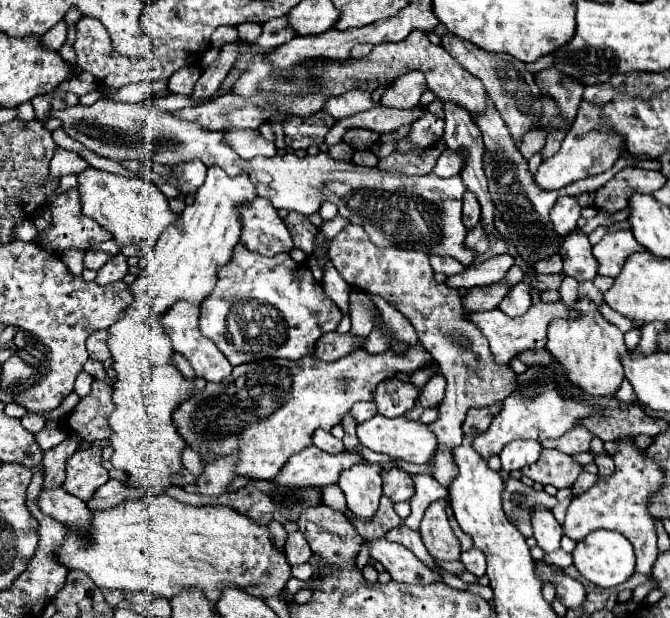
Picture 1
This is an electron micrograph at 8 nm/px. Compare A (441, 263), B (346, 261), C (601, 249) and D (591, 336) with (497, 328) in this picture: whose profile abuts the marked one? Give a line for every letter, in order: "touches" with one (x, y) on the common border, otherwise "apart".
A: apart
B: touches (486, 341)
C: apart
D: touches (554, 319)

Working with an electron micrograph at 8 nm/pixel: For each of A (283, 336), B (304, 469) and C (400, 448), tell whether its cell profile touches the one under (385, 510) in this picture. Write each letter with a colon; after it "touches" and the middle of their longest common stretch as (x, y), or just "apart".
A: apart
B: apart
C: apart

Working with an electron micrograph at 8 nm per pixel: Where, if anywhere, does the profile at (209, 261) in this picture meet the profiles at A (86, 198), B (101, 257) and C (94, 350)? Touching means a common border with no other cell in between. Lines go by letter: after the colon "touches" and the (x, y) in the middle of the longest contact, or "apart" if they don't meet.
A: touches (169, 225)
B: apart
C: touches (108, 344)

